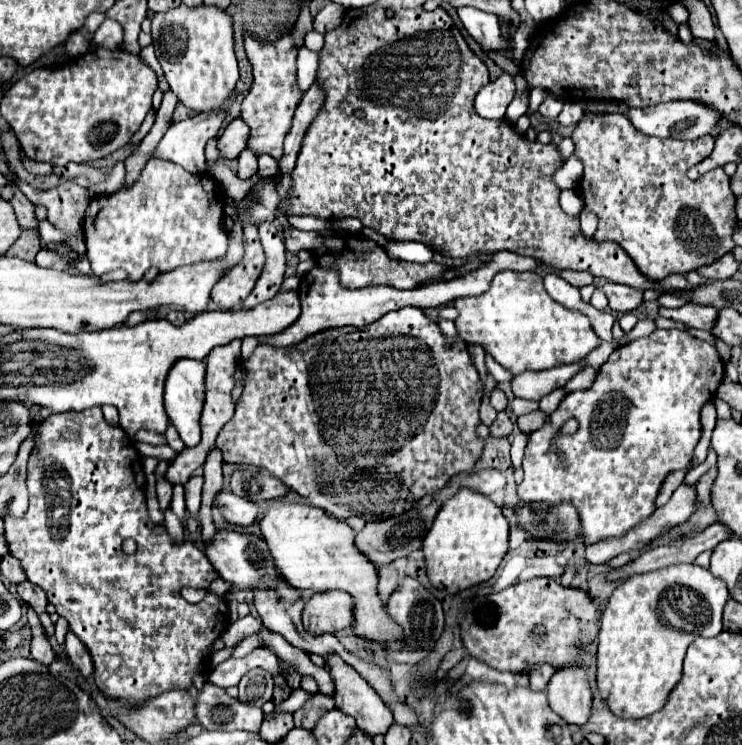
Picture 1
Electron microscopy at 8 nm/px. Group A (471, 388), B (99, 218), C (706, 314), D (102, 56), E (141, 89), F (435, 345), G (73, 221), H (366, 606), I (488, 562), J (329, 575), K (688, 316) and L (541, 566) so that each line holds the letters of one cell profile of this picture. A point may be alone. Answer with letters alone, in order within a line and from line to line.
A F
B
C K
D E
G
H J
I
L

